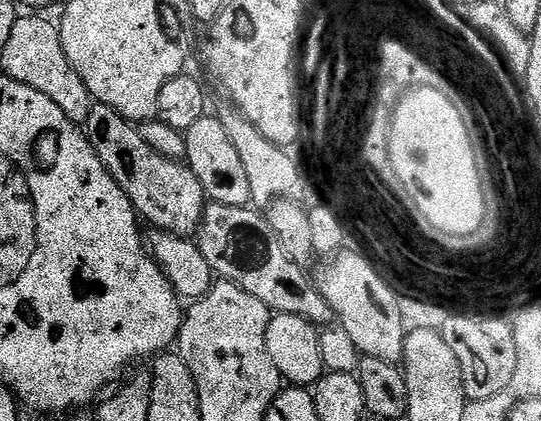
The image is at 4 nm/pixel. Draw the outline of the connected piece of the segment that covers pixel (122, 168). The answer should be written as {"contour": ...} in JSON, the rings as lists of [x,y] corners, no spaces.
{"contour":[[[94,103],[90,107],[85,131],[100,162],[123,188],[144,221],[146,219],[162,233],[179,235],[181,238],[194,237],[198,233],[207,199],[198,177],[186,163],[155,152],[143,140],[140,129],[109,105]]]}

